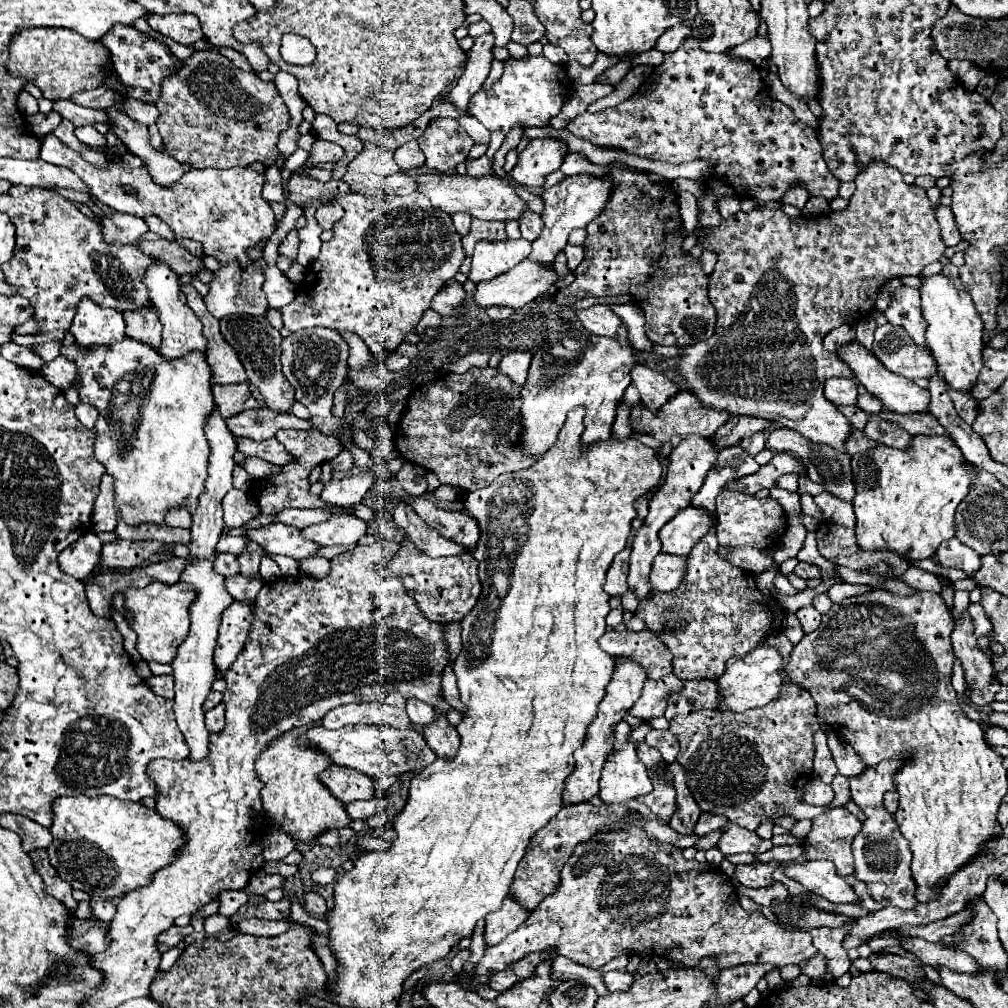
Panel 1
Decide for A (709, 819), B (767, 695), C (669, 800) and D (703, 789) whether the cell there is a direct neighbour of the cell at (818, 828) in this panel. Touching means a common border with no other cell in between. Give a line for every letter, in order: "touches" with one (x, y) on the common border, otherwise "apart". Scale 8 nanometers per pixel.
A: apart
B: apart
C: apart
D: touches (821, 814)

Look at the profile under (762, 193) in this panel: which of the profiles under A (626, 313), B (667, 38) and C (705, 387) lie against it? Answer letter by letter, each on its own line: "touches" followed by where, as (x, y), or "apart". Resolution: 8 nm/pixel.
A: apart
B: touches (679, 46)
C: touches (715, 228)

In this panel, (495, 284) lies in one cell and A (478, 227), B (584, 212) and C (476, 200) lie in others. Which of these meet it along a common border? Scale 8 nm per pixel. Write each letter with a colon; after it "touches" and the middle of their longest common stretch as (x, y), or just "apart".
A: apart
B: touches (539, 262)
C: apart

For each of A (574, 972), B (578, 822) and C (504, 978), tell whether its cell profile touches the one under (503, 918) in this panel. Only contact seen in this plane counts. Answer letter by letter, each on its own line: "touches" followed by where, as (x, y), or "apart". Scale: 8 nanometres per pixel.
A: apart
B: touches (519, 903)
C: apart

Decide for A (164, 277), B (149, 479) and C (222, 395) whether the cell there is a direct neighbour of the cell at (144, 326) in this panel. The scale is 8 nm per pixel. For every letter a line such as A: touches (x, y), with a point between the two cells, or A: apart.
A: touches (160, 322)
B: touches (142, 341)
C: apart

